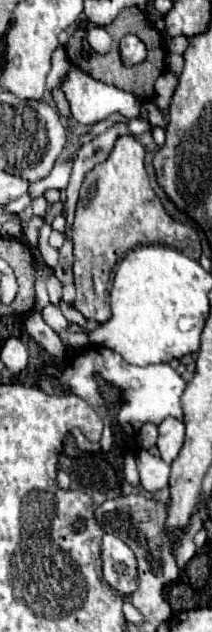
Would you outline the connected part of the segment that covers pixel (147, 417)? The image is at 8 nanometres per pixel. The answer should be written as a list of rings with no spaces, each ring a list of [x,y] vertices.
[[[89,347],[85,351],[81,351],[73,363],[65,369],[65,371],[59,371],[57,367],[53,365],[47,365],[41,369],[41,373],[47,373],[47,375],[53,375],[55,379],[59,379],[59,383],[63,385],[69,385],[69,389],[79,395],[81,399],[85,399],[103,419],[103,435],[97,443],[91,443],[81,431],[73,431],[71,435],[75,437],[75,443],[81,451],[109,451],[111,445],[113,445],[113,431],[111,431],[111,421],[105,413],[105,407],[103,407],[103,399],[99,395],[99,389],[97,389],[97,383],[95,383],[95,375],[101,375],[107,383],[119,387],[123,391],[123,405],[119,409],[119,425],[127,431],[127,433],[135,433],[141,429],[143,423],[155,423],[159,425],[167,415],[175,415],[177,419],[181,419],[183,411],[181,411],[181,393],[185,389],[185,379],[169,365],[169,363],[159,363],[159,365],[147,365],[147,367],[137,367],[137,365],[131,365],[127,361],[123,361],[121,355],[109,351],[109,349],[97,349],[97,347]]]

